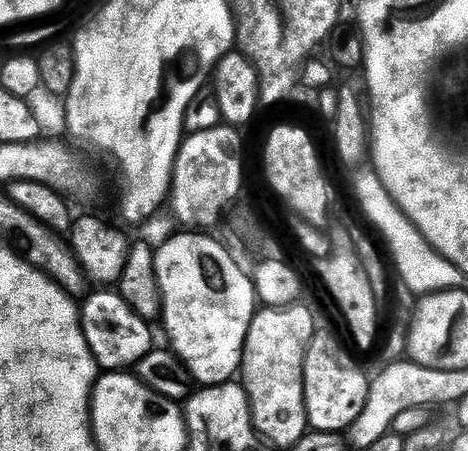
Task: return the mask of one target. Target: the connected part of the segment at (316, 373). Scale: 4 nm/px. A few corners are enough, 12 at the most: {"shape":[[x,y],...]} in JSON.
{"shape":[[315,332],[304,359],[311,430],[349,430],[371,378],[341,361],[330,333]]}

